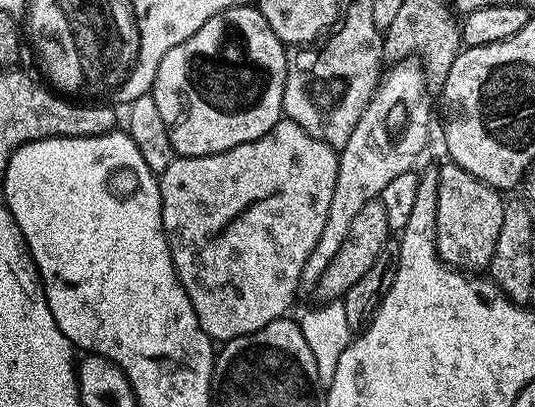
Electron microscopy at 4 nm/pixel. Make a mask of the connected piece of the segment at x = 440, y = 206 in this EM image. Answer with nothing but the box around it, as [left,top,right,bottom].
[435,163,507,271]

